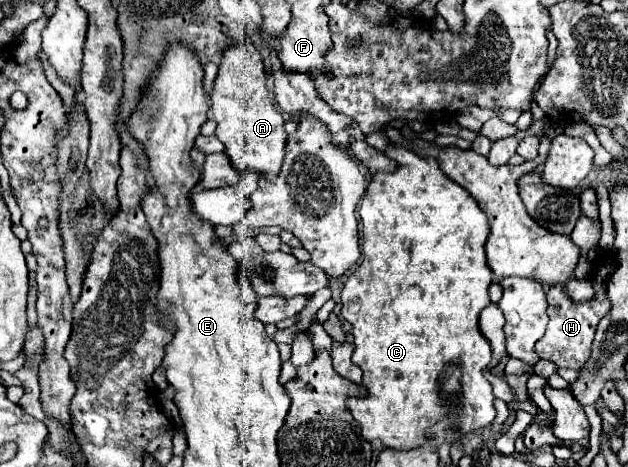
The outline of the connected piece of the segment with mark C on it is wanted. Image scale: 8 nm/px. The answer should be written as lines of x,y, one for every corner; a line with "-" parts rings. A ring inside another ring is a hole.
397,143
388,144
385,153
388,154
389,158
398,162
400,166
394,172
376,172
372,176
370,186
366,188
366,194
364,194
362,206
360,206
362,240
364,240
362,242
362,254
364,254
364,258
360,262
360,268
348,278
348,282
342,290
342,318
348,320
354,328
352,334
354,334
356,350
354,350
352,362
362,368
362,372
364,372
362,384
368,388
368,396
362,398
362,400
348,400
348,408
354,416
354,420
360,424
362,434
368,442
380,440
380,444
384,448
410,450
410,448
416,448
422,442
426,442
426,434
434,434
432,448
436,450
446,440
454,442
454,440
464,438
466,432
488,426
496,416
496,410
492,406
492,400
494,400
492,386
484,378
484,370
486,370
488,362
492,360
492,348
488,346
488,342
482,338
482,334
478,330
478,314
480,314
482,308
486,308
490,304
488,286
492,284
492,272
488,270
486,250
484,250
488,234
490,234
490,226
488,226
486,214
482,214
476,200
440,170
438,160
422,158
414,151
403,147

